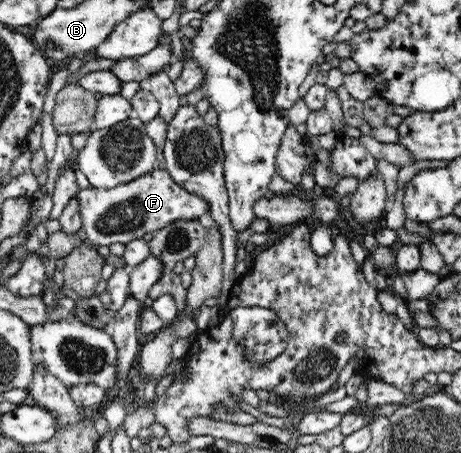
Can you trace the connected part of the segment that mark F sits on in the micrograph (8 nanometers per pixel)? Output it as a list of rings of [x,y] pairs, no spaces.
[[[154,168],[126,184],[114,188],[102,189],[90,187],[79,189],[79,209],[82,227],[86,231],[90,244],[110,246],[114,242],[128,244],[146,232],[154,233],[164,228],[172,220],[196,220],[202,214],[208,214],[208,203],[184,190],[172,179],[166,169]]]

